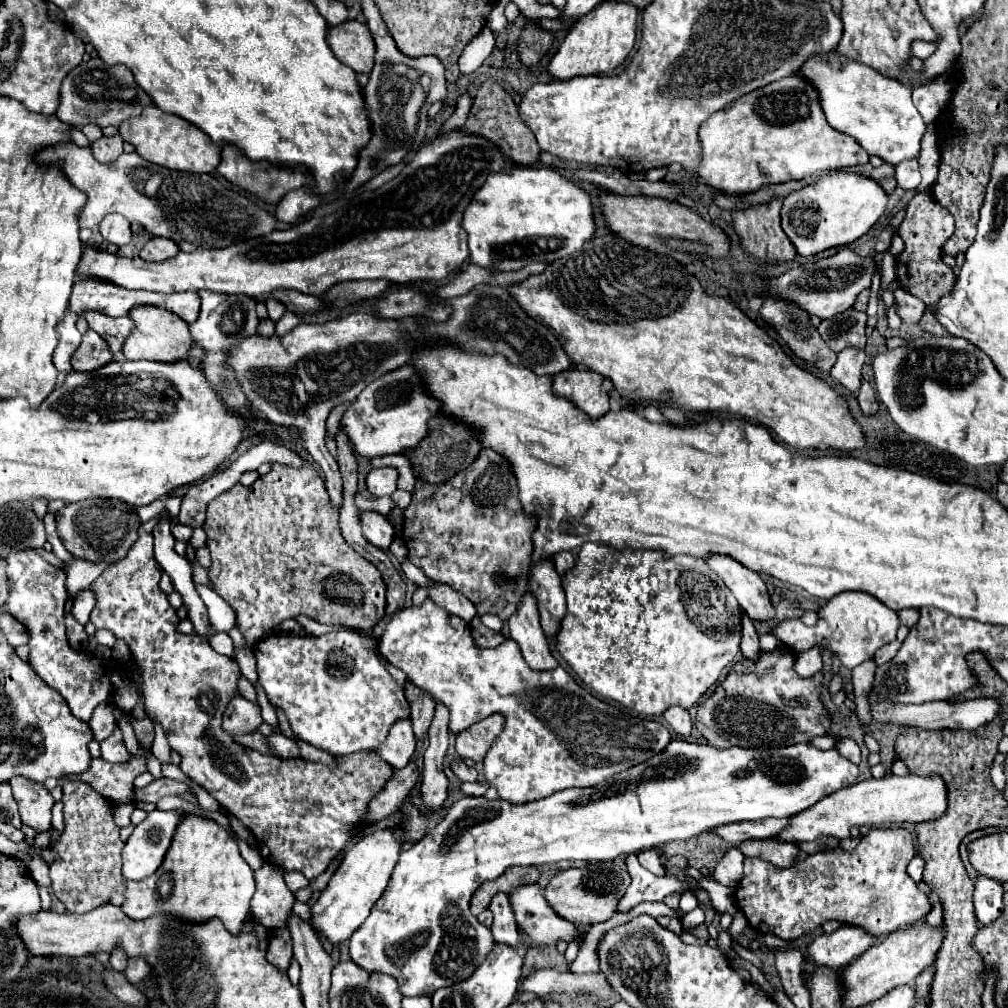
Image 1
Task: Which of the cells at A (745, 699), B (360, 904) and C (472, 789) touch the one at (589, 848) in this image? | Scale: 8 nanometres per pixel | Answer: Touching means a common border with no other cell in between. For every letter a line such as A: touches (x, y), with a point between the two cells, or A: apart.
A: touches (754, 748)
B: touches (379, 897)
C: touches (474, 796)

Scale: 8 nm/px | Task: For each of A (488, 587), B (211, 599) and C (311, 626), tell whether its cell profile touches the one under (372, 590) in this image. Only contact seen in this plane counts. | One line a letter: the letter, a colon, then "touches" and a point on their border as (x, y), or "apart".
A: apart
B: touches (225, 602)
C: touches (314, 620)

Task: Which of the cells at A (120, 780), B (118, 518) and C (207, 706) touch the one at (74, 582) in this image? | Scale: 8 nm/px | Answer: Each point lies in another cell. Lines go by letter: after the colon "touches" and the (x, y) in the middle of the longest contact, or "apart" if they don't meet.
A: apart
B: touches (91, 561)
C: touches (98, 576)

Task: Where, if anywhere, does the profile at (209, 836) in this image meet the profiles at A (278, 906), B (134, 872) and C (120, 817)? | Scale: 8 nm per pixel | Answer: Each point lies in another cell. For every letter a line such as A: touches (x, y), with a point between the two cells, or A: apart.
A: touches (254, 891)
B: touches (164, 856)
C: apart

